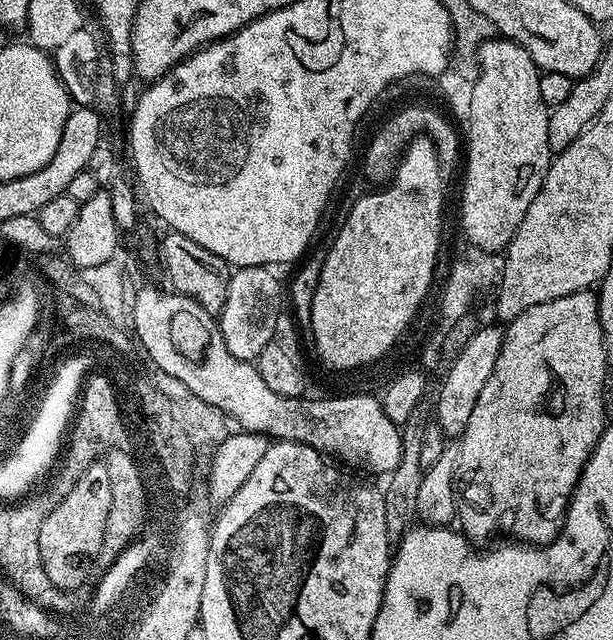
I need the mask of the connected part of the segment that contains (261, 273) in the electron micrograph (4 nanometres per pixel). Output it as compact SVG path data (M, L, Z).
M270 267L235 268L231 274L229 290L225 294L225 306L217 313L217 319L225 344L234 358L255 361L274 338L277 320L285 312L285 288L279 285Z

